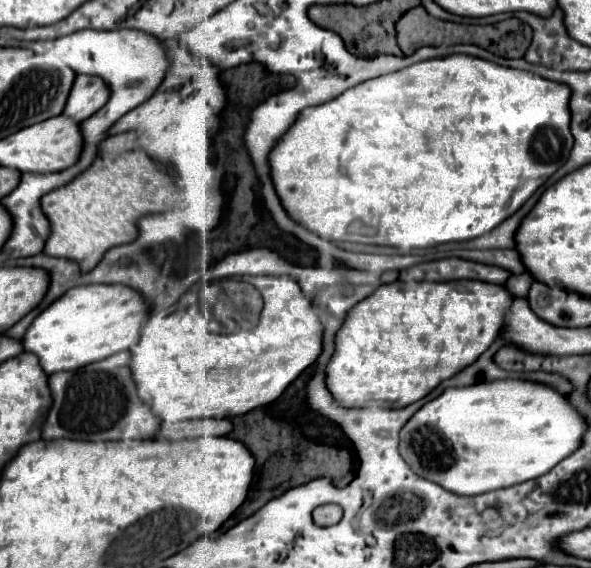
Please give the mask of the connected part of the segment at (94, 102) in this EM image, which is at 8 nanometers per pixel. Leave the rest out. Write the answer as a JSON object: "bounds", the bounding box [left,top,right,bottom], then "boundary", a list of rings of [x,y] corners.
{"bounds":[63,74,109,122],"boundary":[[[81,74],[75,78],[63,114],[81,122],[93,116],[97,110],[101,110],[101,106],[105,106],[107,100],[109,100],[109,86],[105,86],[105,82],[97,76]]]}

